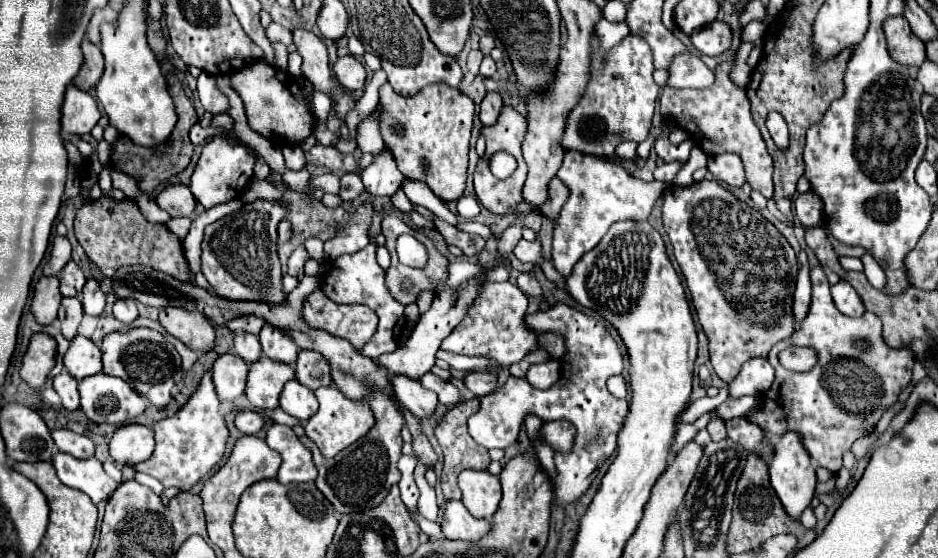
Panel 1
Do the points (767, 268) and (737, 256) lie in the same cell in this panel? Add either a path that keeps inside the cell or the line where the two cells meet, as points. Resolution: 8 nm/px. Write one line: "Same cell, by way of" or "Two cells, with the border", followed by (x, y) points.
Same cell, by way of (766, 274)

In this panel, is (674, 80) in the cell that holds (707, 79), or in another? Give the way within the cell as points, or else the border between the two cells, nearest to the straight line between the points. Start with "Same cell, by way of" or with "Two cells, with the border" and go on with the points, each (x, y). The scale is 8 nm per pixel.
Same cell, by way of (691, 79)

